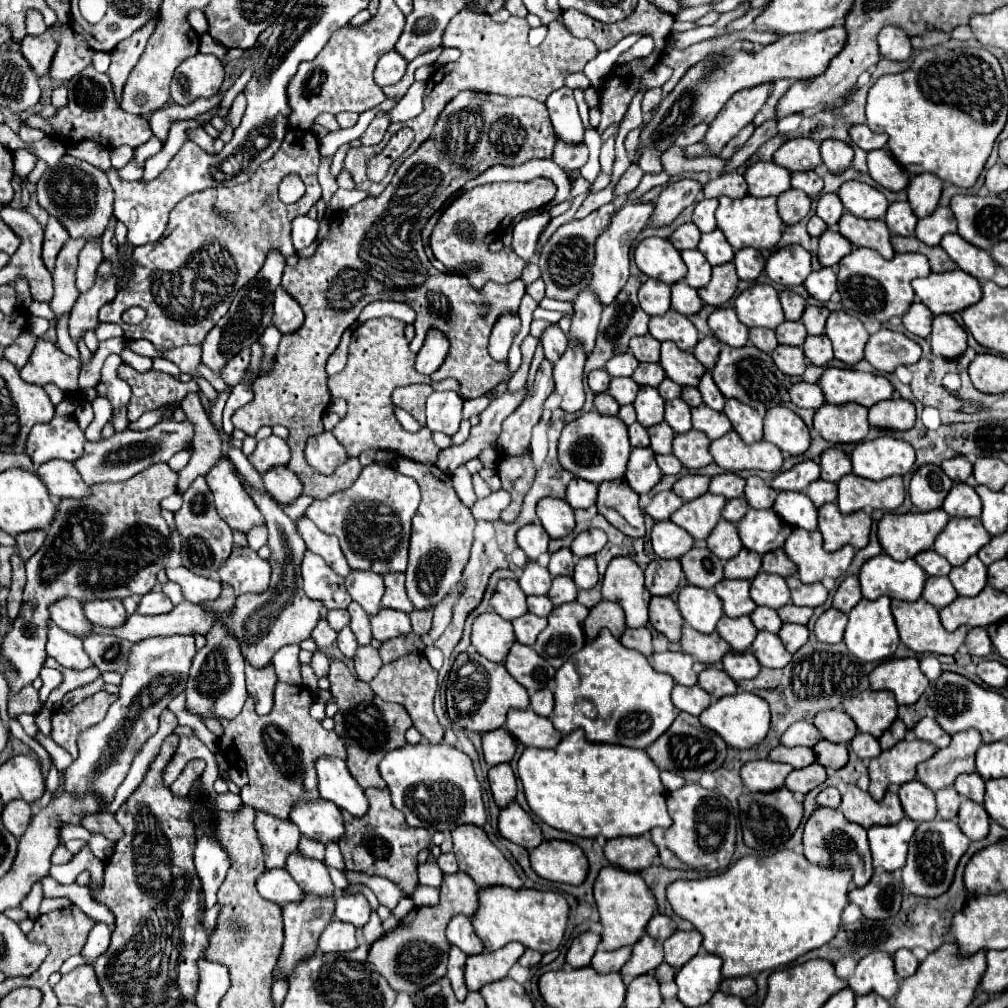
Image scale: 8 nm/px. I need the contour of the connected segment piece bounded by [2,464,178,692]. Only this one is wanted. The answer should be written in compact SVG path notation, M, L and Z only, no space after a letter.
M152 464L152 468L130 480L94 484L88 500L66 498L58 504L58 514L46 530L42 548L26 562L28 582L22 610L2 644L2 656L16 668L16 672L4 670L10 692L34 682L48 658L48 604L52 600L62 600L62 596L72 596L80 602L122 600L132 594L144 596L154 588L156 574L166 566L166 558L172 552L170 530L160 516L160 500L176 492L176 478L168 464Z

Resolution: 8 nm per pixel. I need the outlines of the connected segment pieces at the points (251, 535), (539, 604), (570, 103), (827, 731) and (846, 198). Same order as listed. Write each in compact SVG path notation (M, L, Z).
M256 526L248 532L248 544L252 550L260 550L266 544L266 526Z
M528 596L528 610L536 616L548 616L552 610L552 602L548 600L548 596Z
M564 86L548 96L546 106L550 112L550 120L552 120L556 138L562 140L564 144L570 144L570 146L582 144L584 124L582 124L582 118L578 114L574 92Z
M844 710L818 712L814 718L814 726L822 732L824 740L840 742L840 744L850 744L850 740L858 732L854 720Z
M856 180L842 184L838 196L846 212L864 220L880 220L888 208L888 200L880 190Z

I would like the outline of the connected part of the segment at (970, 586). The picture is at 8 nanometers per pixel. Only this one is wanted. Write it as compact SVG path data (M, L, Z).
M972 556L966 564L952 568L948 578L960 596L976 596L988 584L988 570L978 556Z

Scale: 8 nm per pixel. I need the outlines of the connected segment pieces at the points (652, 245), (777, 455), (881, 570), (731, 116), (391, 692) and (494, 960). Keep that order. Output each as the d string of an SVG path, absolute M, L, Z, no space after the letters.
M646 238L636 246L636 266L642 274L666 284L676 284L686 276L686 264L680 252L664 238Z
M734 430L714 440L710 444L710 454L714 456L714 462L728 472L740 472L740 470L778 472L784 460L778 446L766 440L756 444L744 444Z
M880 554L864 562L858 578L862 594L868 600L888 596L914 602L922 596L926 582L924 570L914 560L896 562L888 554Z
M760 84L750 90L736 92L726 106L720 110L720 114L712 120L706 136L704 136L704 146L708 154L718 156L724 146L746 126L754 120L756 112L764 106L768 94L772 90L772 84Z
M408 654L400 660L394 660L390 664L384 664L378 676L370 682L370 688L376 696L380 696L386 702L398 702L402 704L412 722L414 728L430 742L430 744L440 744L444 738L444 728L440 726L436 714L434 714L434 696L438 690L438 672L428 664L424 654Z
M518 942L506 944L496 952L484 952L478 956L468 956L466 962L466 986L472 992L478 992L484 984L502 980L508 976L508 970L524 954L524 946Z

